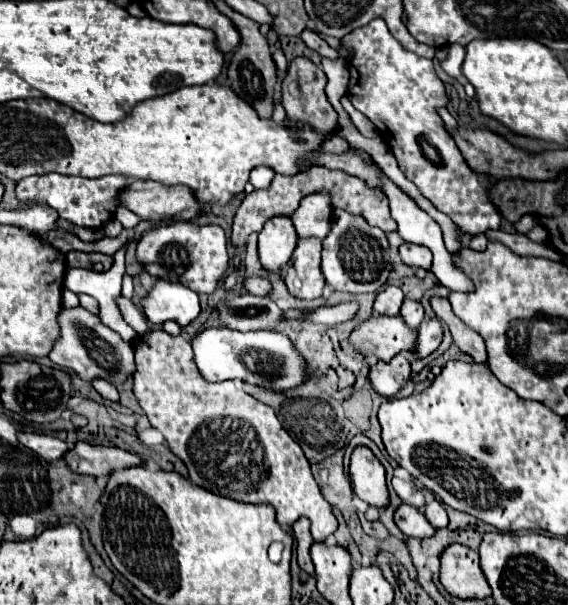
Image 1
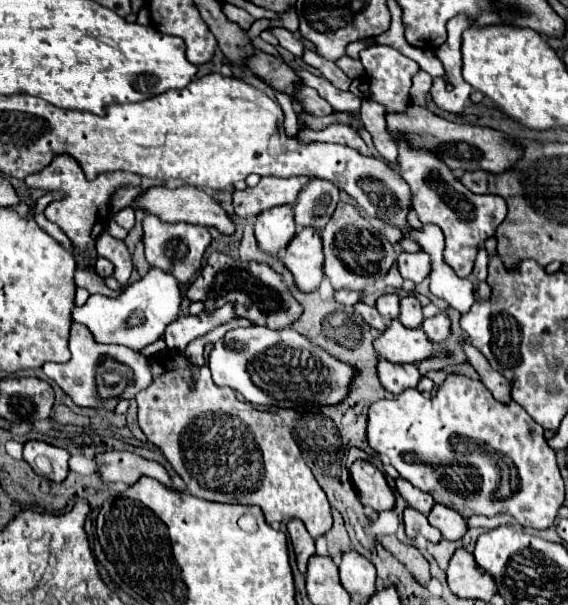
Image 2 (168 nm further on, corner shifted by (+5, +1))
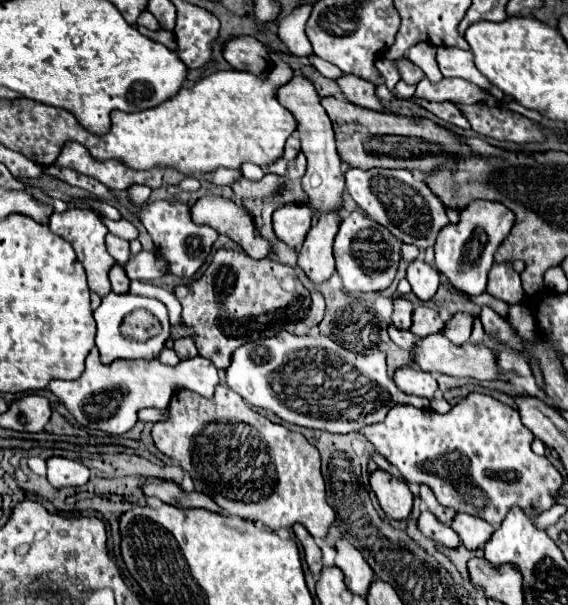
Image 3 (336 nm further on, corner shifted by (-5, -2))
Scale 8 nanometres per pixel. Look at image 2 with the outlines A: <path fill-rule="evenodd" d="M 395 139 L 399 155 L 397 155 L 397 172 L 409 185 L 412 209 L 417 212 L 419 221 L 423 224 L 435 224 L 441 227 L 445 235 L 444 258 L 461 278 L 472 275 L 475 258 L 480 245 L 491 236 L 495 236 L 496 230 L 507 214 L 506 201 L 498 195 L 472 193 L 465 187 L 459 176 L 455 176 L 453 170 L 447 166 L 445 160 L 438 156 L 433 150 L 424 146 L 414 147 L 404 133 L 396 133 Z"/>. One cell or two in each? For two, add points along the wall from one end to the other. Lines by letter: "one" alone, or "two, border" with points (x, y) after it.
A: one

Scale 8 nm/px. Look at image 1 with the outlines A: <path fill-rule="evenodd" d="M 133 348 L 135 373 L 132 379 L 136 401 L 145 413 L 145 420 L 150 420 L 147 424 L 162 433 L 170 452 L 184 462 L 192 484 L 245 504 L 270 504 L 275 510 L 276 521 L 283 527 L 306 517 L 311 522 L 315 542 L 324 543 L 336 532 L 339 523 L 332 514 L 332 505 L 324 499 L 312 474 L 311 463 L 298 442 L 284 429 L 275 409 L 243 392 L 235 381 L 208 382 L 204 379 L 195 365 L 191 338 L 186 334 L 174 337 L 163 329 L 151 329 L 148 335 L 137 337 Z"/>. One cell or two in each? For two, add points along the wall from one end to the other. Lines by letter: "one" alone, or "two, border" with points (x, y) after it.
A: one

